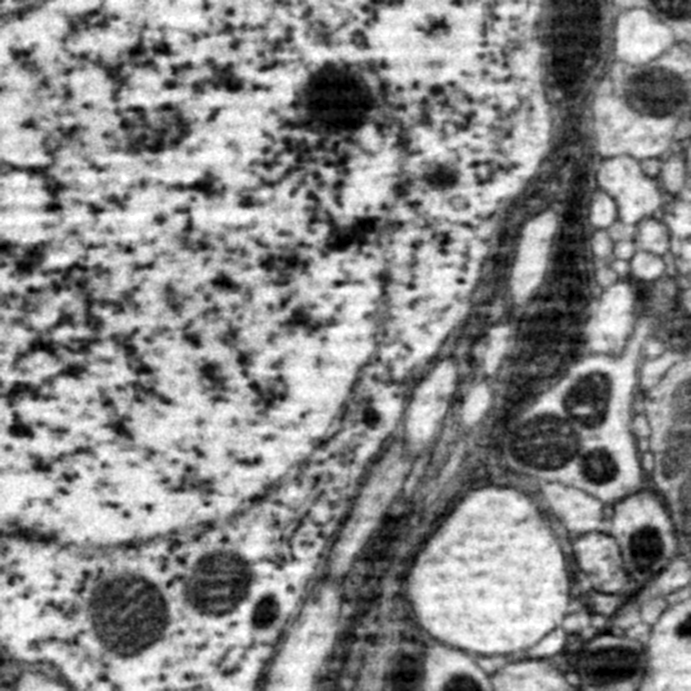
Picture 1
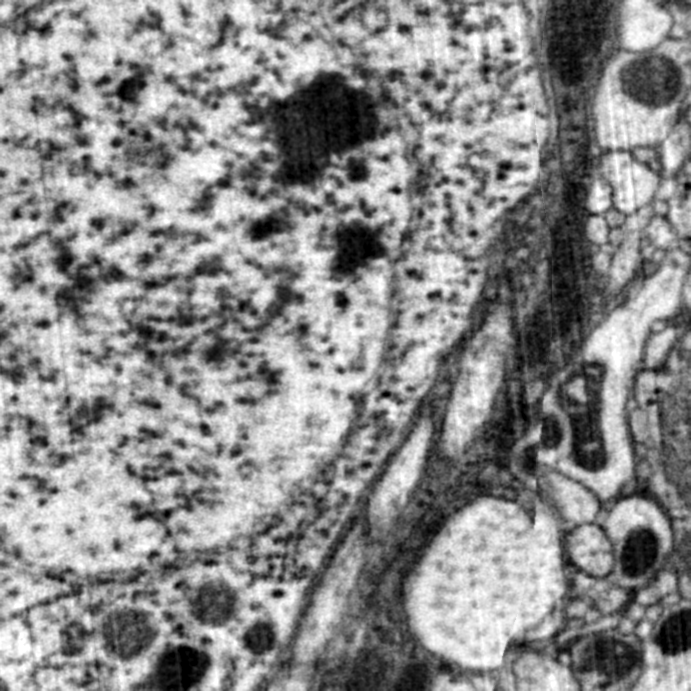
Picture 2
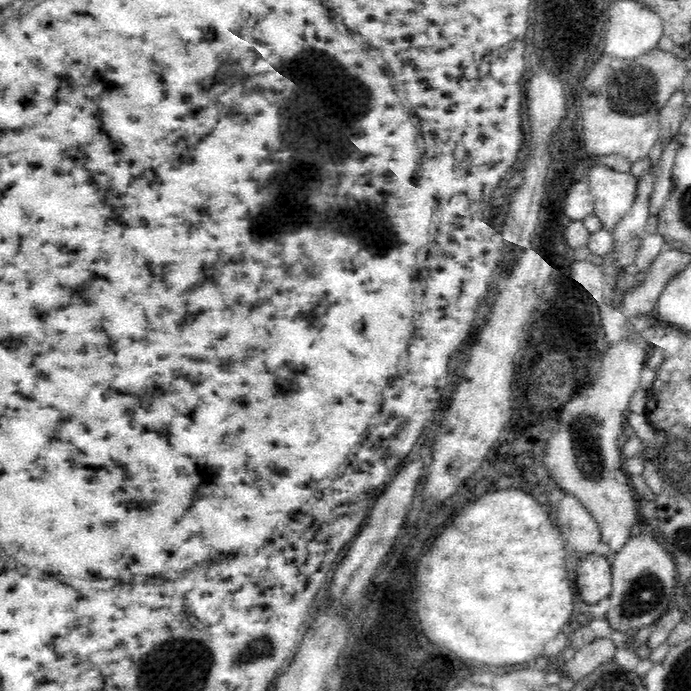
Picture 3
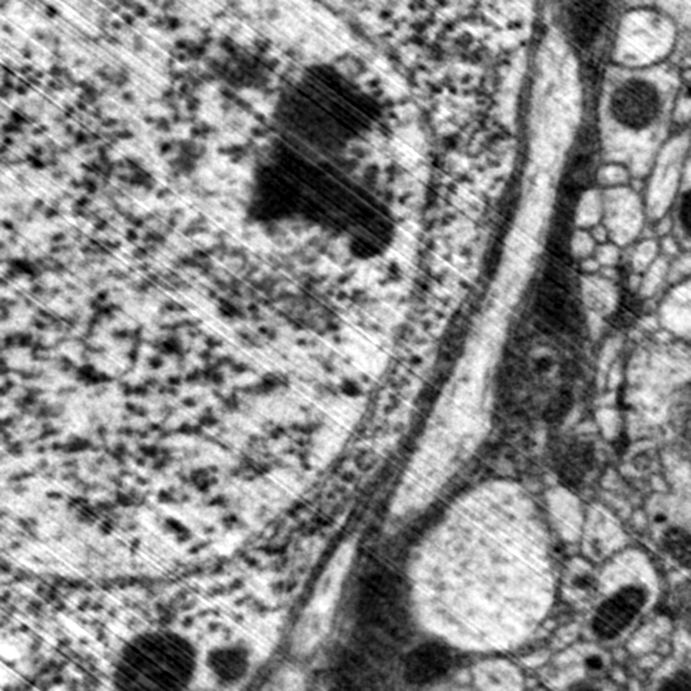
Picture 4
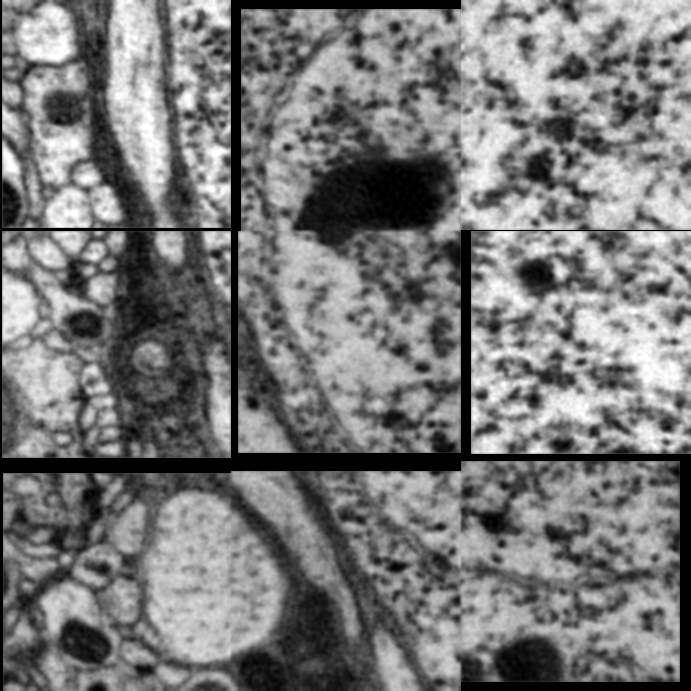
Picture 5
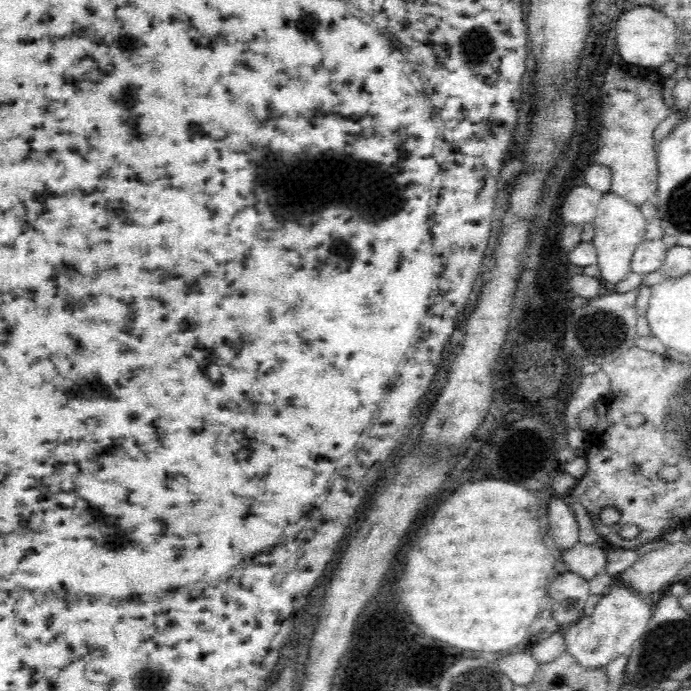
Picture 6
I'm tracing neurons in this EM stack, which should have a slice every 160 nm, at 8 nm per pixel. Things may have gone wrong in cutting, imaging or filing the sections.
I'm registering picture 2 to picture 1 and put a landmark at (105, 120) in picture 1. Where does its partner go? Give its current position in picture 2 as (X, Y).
(104, 134)

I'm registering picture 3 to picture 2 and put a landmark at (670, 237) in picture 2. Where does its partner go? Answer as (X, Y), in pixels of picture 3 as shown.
(657, 242)

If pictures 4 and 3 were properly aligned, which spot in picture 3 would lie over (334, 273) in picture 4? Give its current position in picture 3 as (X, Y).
(346, 282)

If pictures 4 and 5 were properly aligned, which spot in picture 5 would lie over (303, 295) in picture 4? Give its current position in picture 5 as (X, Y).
(395, 287)

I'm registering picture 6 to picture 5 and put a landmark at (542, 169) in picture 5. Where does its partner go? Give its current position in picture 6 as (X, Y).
(148, 169)

